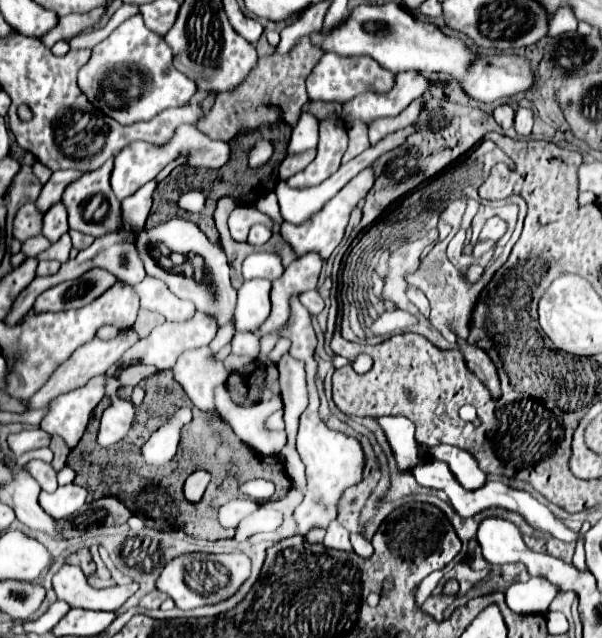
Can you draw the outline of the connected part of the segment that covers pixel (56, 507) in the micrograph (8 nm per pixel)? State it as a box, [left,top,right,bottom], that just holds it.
[39,483,87,519]

